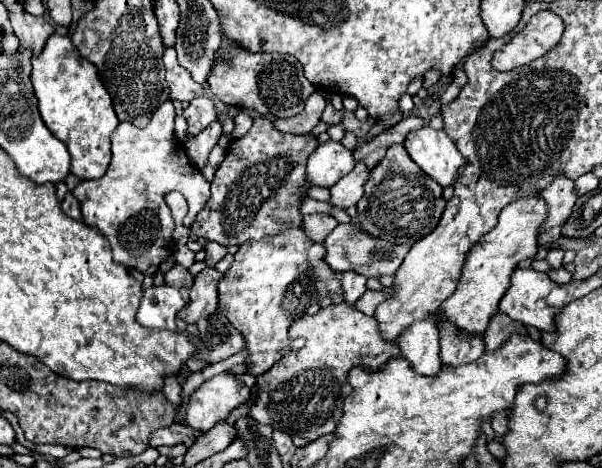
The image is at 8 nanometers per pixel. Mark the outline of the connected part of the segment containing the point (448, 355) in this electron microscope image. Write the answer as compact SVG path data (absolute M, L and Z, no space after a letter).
M440 323L440 363L466 365L484 353L482 337L466 337L452 323Z

